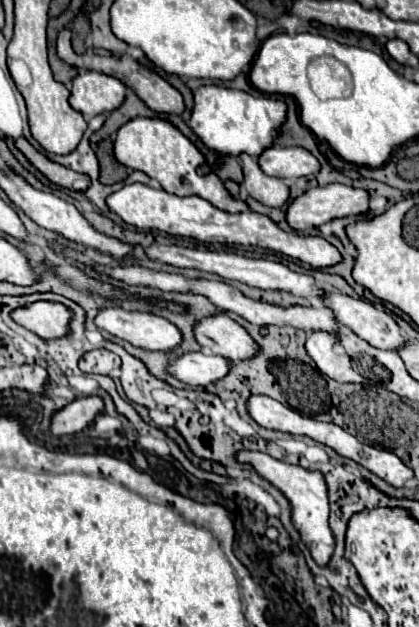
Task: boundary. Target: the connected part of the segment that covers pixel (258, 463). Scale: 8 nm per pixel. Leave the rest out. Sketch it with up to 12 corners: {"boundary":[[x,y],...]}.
{"boundary":[[238,452],[292,504],[318,564],[334,550],[322,474],[262,452]]}

